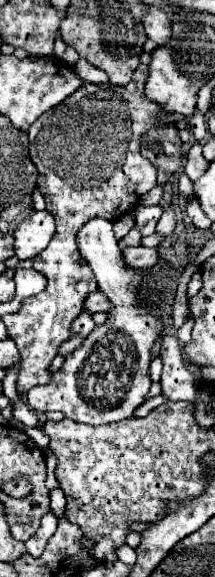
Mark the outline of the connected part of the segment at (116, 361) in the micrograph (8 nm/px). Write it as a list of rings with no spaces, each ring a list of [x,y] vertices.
[[[93,217],[93,221],[87,221],[81,231],[77,233],[77,245],[79,245],[79,253],[81,257],[87,259],[89,267],[93,269],[97,283],[101,285],[101,289],[107,293],[107,297],[113,303],[113,309],[109,311],[107,323],[101,327],[95,327],[87,339],[83,341],[81,347],[77,347],[71,355],[67,355],[61,371],[55,371],[51,375],[51,381],[43,387],[33,387],[27,393],[27,401],[35,411],[61,411],[65,413],[65,417],[77,421],[77,423],[85,423],[85,425],[107,425],[107,423],[117,423],[123,419],[133,417],[135,409],[139,405],[143,405],[145,397],[149,395],[149,387],[151,387],[151,379],[149,379],[149,363],[151,363],[151,347],[155,343],[155,339],[161,335],[163,325],[159,323],[159,313],[139,307],[137,301],[137,287],[143,285],[141,273],[127,269],[125,263],[121,261],[121,249],[119,243],[113,235],[113,223],[105,221],[101,217]]]

